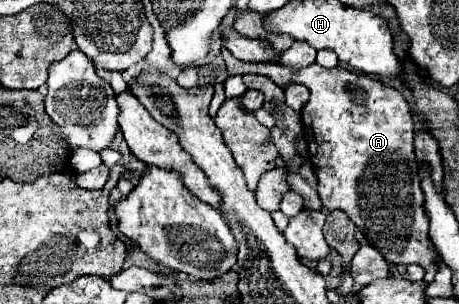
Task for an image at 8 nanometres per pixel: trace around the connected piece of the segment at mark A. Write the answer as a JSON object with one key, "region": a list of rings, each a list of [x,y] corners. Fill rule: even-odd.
{"region":[[[318,63],[316,65],[310,65],[308,69],[302,69],[302,73],[282,73],[282,81],[280,81],[280,87],[284,87],[288,81],[298,81],[302,85],[306,85],[310,89],[310,99],[306,103],[306,107],[302,109],[302,125],[304,125],[304,139],[308,141],[308,159],[312,163],[312,169],[318,177],[318,195],[324,203],[324,207],[328,211],[344,211],[352,223],[366,235],[368,243],[378,249],[384,259],[388,263],[404,263],[404,265],[410,265],[410,263],[416,263],[416,265],[422,265],[426,269],[426,277],[424,281],[430,283],[436,275],[436,265],[434,265],[434,251],[432,251],[432,241],[430,241],[430,235],[428,235],[428,217],[426,217],[426,211],[424,211],[424,193],[420,189],[420,177],[418,177],[418,163],[414,159],[414,115],[412,115],[412,109],[408,105],[408,101],[402,97],[400,91],[396,91],[394,87],[388,87],[384,83],[380,83],[378,79],[372,79],[368,75],[358,75],[358,73],[352,73],[352,71],[346,71],[344,67],[334,67],[334,69],[324,69],[320,67]]]}

